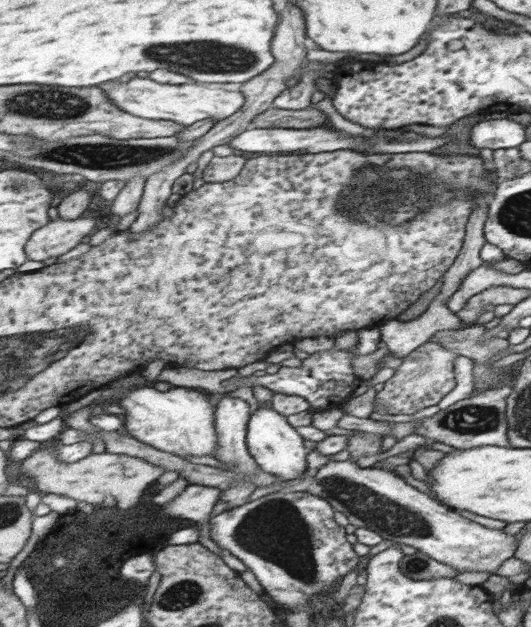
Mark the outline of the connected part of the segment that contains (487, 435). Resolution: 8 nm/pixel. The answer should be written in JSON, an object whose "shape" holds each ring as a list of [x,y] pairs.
{"shape":[[[511,383],[486,390],[474,397],[466,398],[440,410],[433,416],[414,420],[413,434],[429,441],[443,442],[453,448],[475,448],[475,446],[509,446],[507,438],[506,398],[512,393]]]}

